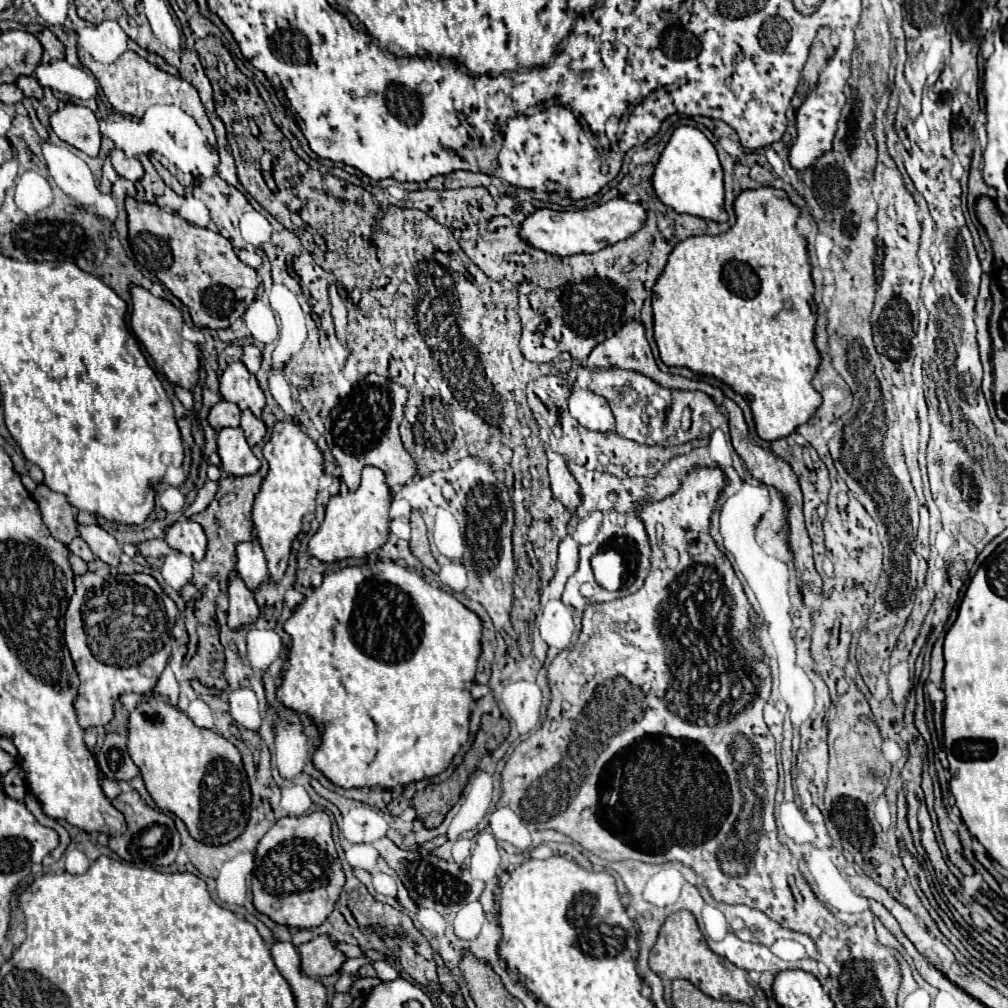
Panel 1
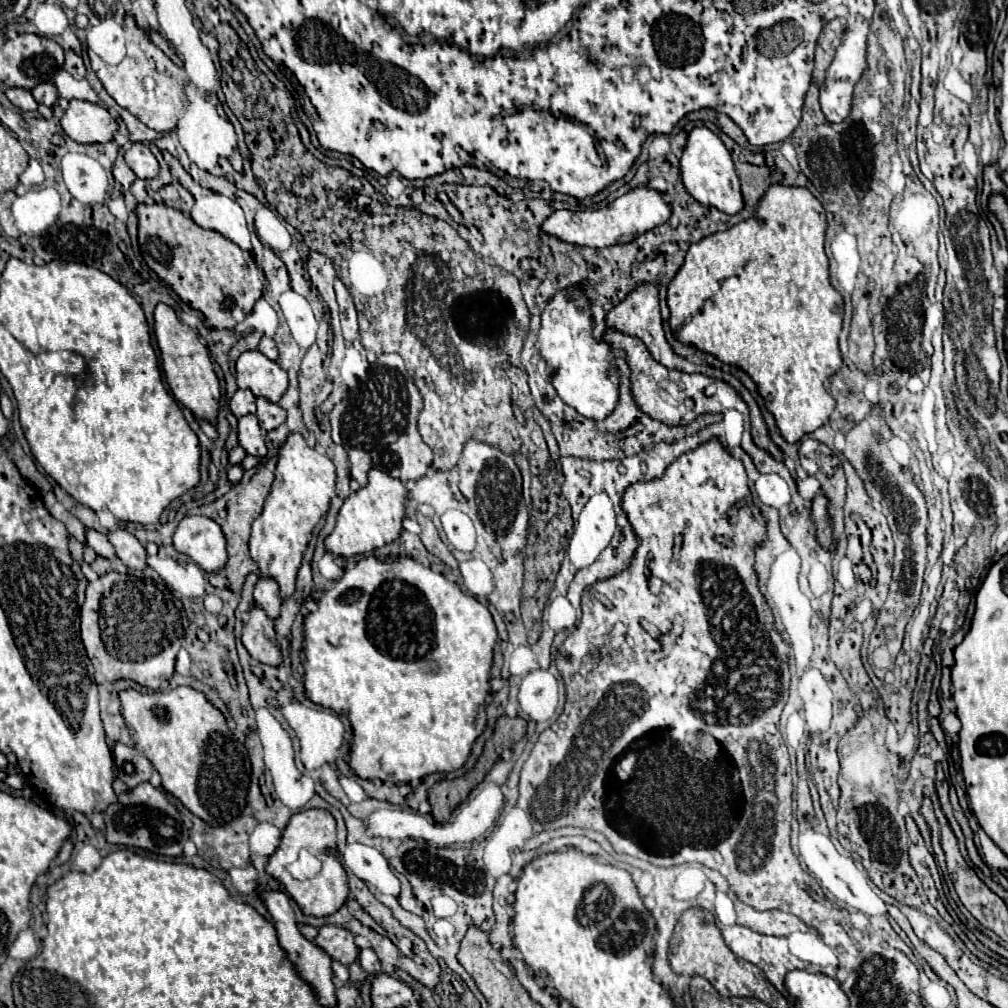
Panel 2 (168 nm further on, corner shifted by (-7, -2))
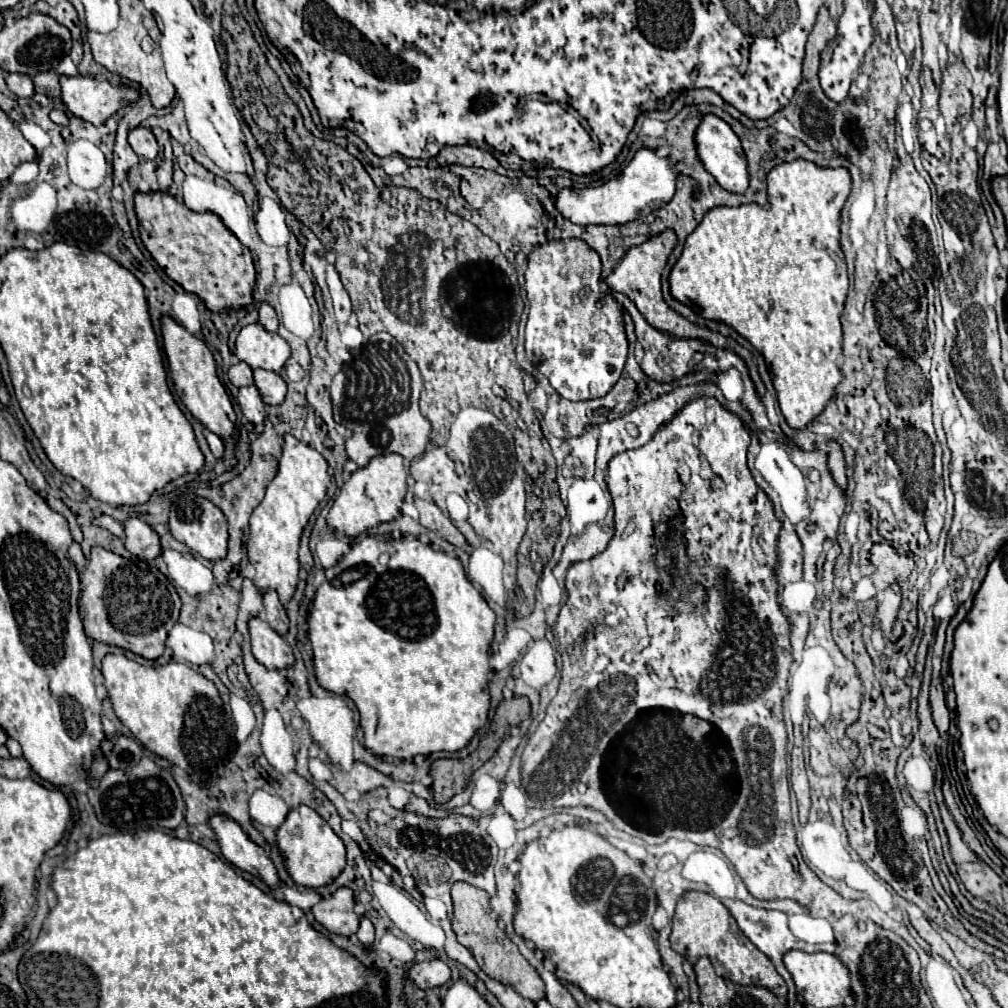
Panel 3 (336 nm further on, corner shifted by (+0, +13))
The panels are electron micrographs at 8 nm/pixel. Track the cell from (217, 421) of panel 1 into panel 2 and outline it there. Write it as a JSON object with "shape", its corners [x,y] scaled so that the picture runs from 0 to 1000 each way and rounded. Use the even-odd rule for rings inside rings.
{"shape":[[[236,387],[232,391],[232,395],[228,397],[228,409],[238,415],[238,413],[244,413],[244,411],[252,411],[254,409],[254,395],[248,387]]]}

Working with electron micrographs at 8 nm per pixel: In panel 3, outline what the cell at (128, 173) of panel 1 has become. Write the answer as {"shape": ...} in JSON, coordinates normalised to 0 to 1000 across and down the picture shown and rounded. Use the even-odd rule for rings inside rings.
{"shape":[[[134,126],[128,132],[128,142],[130,142],[132,150],[142,158],[154,158],[158,152],[156,138],[150,132],[150,128],[146,128],[146,126]]]}

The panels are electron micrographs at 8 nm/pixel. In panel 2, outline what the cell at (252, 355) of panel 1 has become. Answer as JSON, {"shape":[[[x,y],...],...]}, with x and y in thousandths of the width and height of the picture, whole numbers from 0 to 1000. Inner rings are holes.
{"shape":[[[260,335],[258,341],[256,341],[256,347],[258,347],[262,353],[266,353],[266,357],[276,357],[276,347],[274,347],[272,337]]]}

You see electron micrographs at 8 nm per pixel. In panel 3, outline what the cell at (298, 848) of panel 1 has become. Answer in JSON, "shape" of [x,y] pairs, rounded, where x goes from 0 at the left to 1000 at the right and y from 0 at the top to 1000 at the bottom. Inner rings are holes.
{"shape":[[[297,799],[287,805],[283,816],[275,822],[275,836],[283,848],[285,864],[295,878],[320,880],[342,860],[342,836],[332,828],[326,816],[305,799]]]}

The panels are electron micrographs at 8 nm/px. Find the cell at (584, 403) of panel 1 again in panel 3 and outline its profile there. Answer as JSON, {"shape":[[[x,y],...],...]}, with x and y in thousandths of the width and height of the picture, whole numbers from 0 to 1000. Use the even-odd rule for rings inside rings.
{"shape":[[[549,237],[531,243],[523,255],[521,289],[525,297],[523,356],[564,398],[602,392],[616,374],[622,356],[622,332],[616,303],[608,293],[596,289],[594,251],[576,237]]]}

